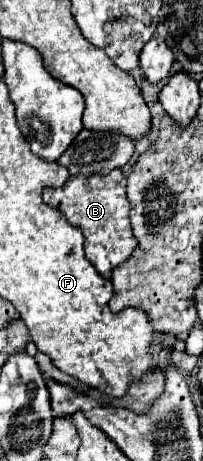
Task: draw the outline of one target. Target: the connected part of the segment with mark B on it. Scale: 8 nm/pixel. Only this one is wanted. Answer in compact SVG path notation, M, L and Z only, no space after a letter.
M114 169L108 175L90 175L90 177L76 175L70 177L62 187L46 187L44 201L60 209L66 215L68 223L84 233L86 259L104 277L110 275L108 271L124 263L138 247L138 239L134 237L128 219L130 203L126 199L126 179L120 169Z

